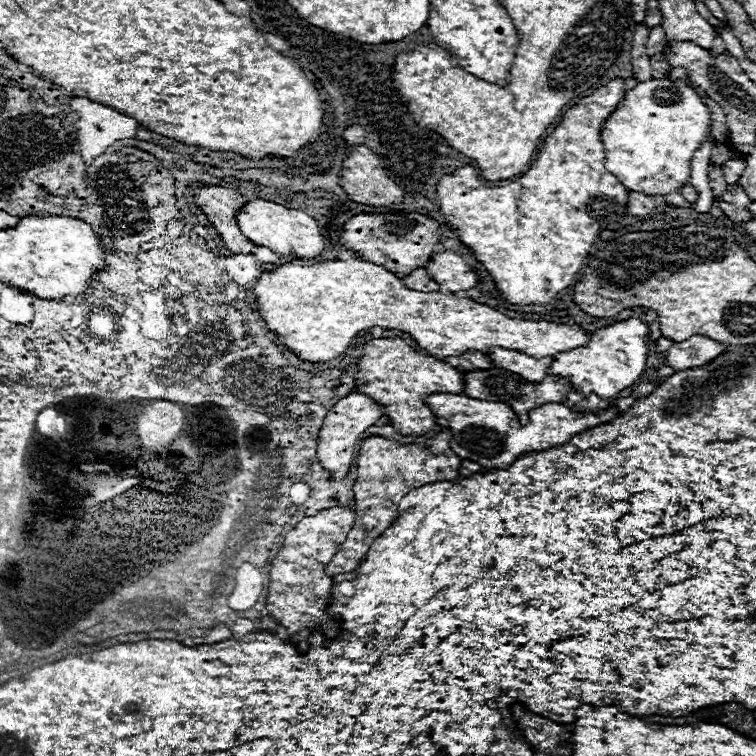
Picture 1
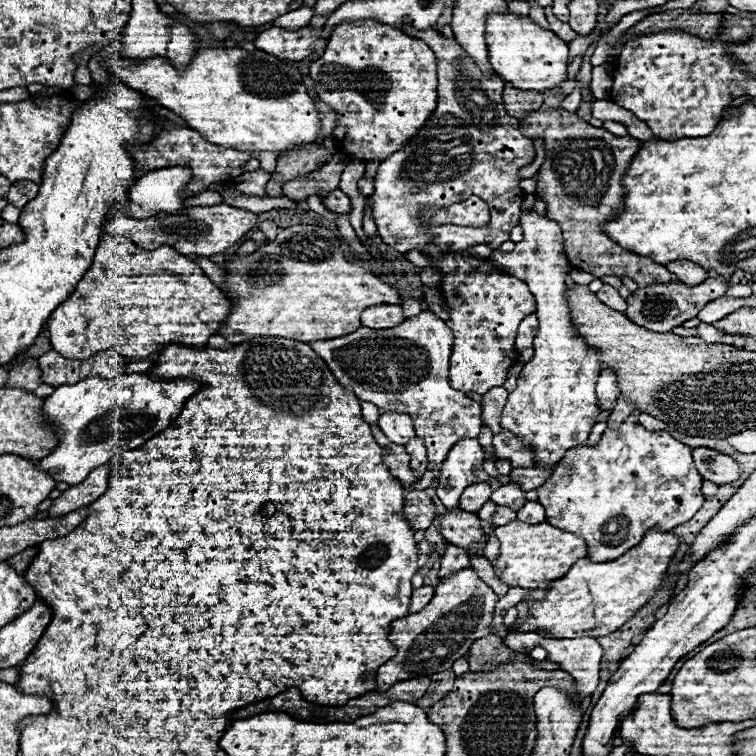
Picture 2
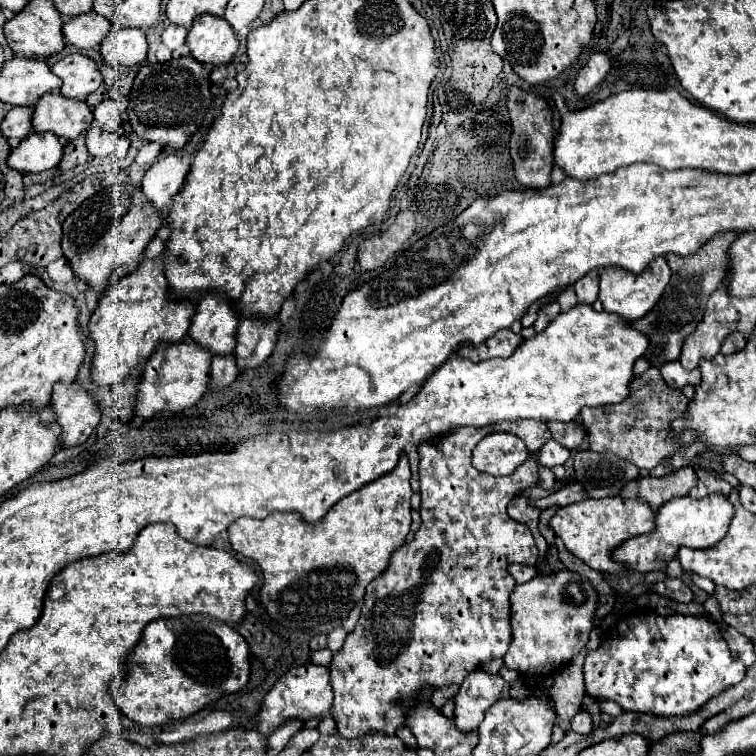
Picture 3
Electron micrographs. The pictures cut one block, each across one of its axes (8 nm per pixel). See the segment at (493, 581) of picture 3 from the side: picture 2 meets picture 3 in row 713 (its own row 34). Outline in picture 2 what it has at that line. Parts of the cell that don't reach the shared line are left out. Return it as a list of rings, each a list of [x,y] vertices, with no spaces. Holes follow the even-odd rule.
[[[356,20],[336,26],[324,54],[312,62],[310,78],[316,82],[316,96],[328,102],[338,114],[334,134],[340,150],[358,160],[386,160],[396,148],[402,148],[408,142],[408,136],[414,136],[420,130],[420,124],[424,124],[432,114],[432,108],[436,108],[434,52],[422,40],[372,20]]]

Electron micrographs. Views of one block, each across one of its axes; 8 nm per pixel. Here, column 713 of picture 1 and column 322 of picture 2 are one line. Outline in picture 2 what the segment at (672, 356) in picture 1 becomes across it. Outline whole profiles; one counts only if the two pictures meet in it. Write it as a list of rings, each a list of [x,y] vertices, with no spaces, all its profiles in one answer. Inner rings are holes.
[[[422,310],[420,314],[406,318],[398,328],[374,330],[362,326],[352,334],[332,338],[332,340],[314,340],[308,346],[312,346],[312,350],[328,364],[328,368],[344,388],[352,390],[360,400],[376,404],[380,414],[384,412],[408,414],[414,420],[416,436],[424,440],[430,468],[438,468],[446,460],[446,454],[450,452],[452,444],[456,444],[460,438],[478,438],[482,430],[480,404],[468,398],[466,394],[456,392],[450,386],[448,366],[450,366],[452,344],[454,344],[454,336],[452,330],[446,326],[446,322],[440,320],[432,310]]]

